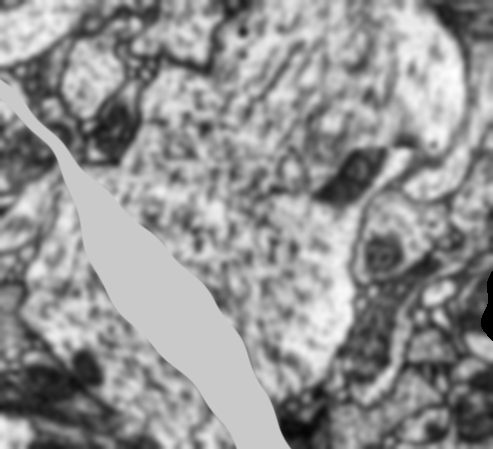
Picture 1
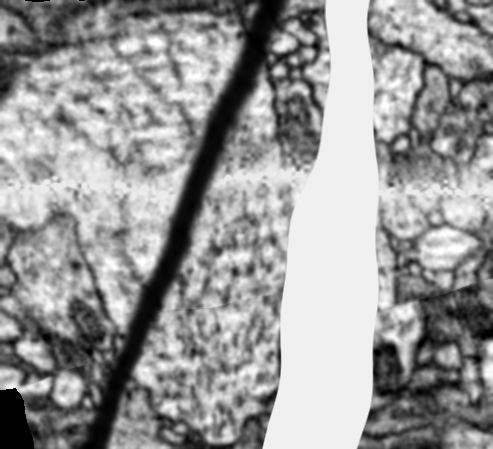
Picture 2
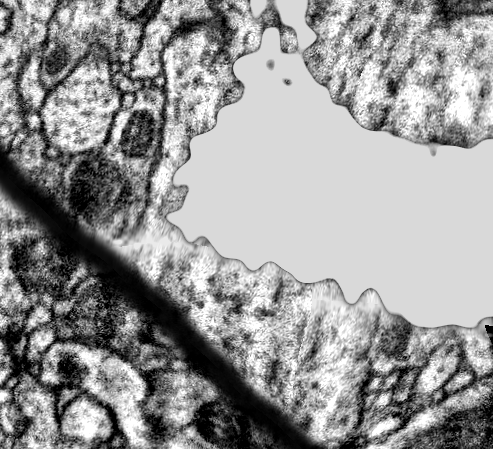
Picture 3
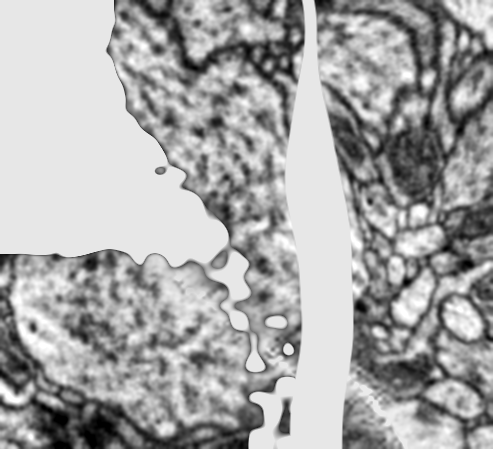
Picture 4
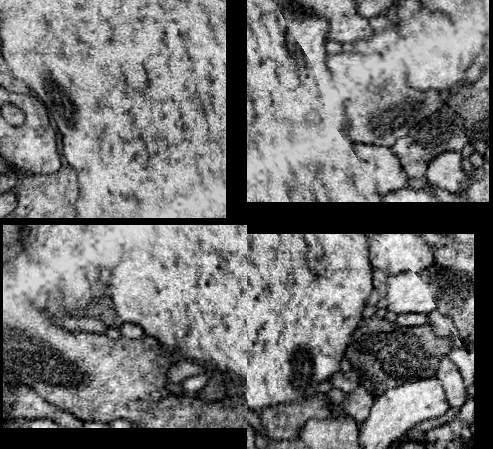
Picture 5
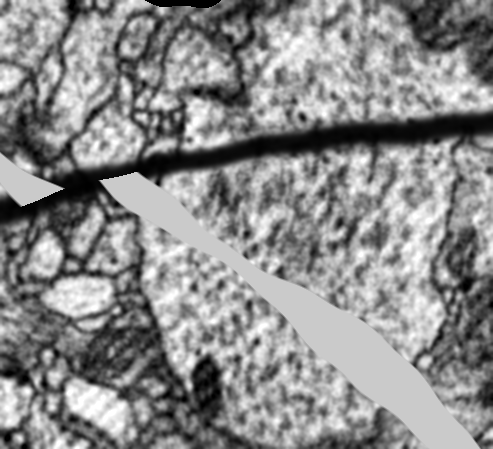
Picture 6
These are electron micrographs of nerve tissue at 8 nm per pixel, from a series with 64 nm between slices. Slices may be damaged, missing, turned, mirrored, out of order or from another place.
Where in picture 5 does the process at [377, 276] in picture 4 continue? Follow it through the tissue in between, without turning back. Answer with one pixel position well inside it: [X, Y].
[389, 356]

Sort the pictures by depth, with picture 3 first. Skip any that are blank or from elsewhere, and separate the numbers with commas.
3, 5, 6, 2, 1, 4

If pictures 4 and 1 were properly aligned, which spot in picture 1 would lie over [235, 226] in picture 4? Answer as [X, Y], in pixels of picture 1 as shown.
[155, 206]

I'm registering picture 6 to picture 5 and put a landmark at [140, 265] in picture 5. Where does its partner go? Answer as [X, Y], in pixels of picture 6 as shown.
[415, 289]

